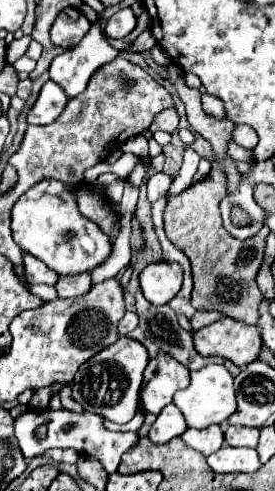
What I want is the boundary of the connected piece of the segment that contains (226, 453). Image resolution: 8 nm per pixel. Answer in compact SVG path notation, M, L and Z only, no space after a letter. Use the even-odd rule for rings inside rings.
M223 447L217 453L207 457L209 467L215 473L253 473L259 469L259 455L255 449L247 449L247 447Z

